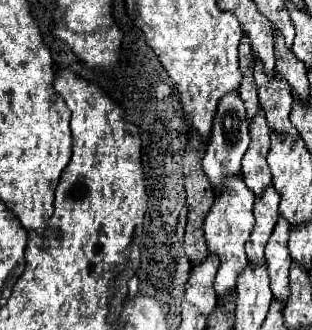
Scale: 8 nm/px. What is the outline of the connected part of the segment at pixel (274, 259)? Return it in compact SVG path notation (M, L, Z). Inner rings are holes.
M280 215L278 223L266 243L266 265L270 275L270 287L276 299L288 299L288 267L292 263L288 253L288 233L290 223Z

